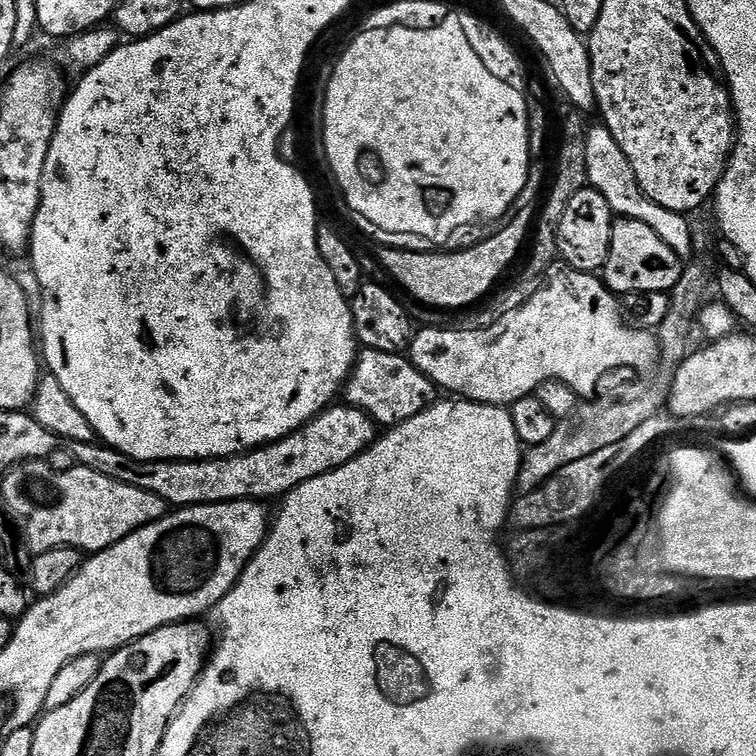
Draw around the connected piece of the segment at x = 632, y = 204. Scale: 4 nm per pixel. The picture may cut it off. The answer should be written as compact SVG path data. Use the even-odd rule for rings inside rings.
M600 122L591 125L586 134L586 174L587 187L598 190L598 194L602 194L606 202L610 202L613 214L626 220L646 222L646 226L650 226L650 230L654 230L654 234L658 234L658 238L662 238L662 242L666 242L666 246L670 246L674 254L682 258L693 255L692 220L683 212L666 210L666 206L658 206L658 202L654 202L646 195L642 186L638 186L634 166L630 166L630 158L622 154L622 146L614 142L614 134L610 134L610 130Z

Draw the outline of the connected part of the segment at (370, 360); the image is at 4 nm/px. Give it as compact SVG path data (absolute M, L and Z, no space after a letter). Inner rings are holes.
M364 348L357 355L356 365L353 366L352 373L348 376L348 382L342 389L342 396L349 408L362 410L371 420L376 421L377 425L395 426L422 414L422 410L426 410L431 404L437 403L438 389L433 380L426 378L426 374L422 374L422 370L418 370L418 366L412 364L407 355Z

